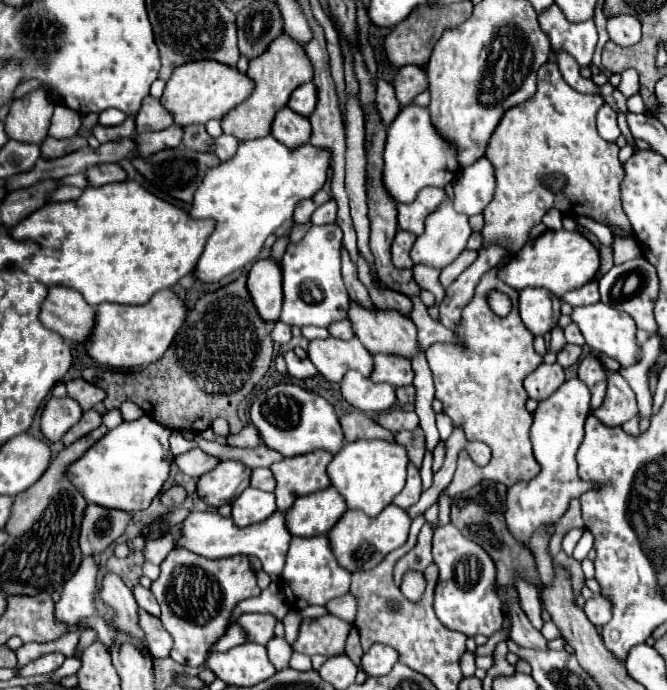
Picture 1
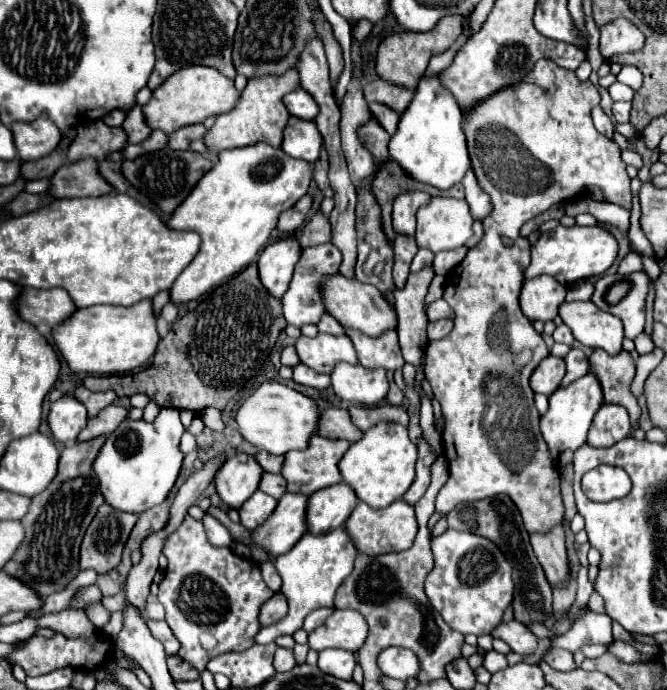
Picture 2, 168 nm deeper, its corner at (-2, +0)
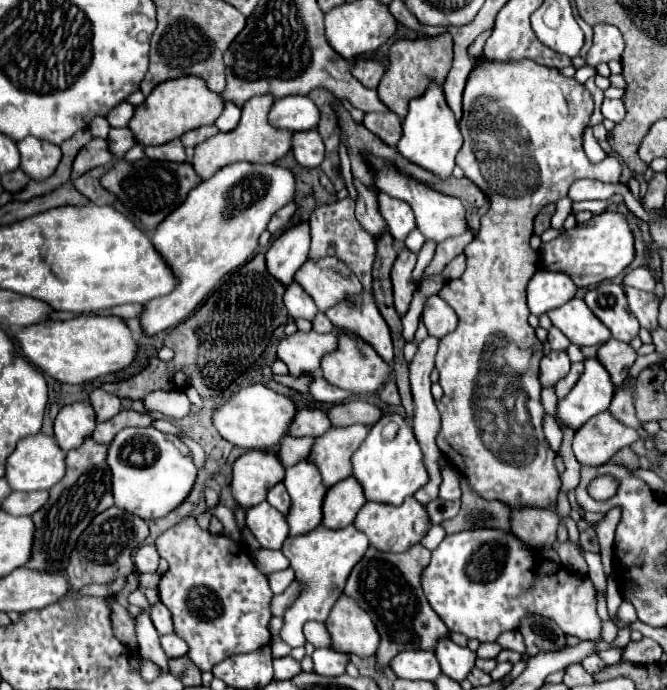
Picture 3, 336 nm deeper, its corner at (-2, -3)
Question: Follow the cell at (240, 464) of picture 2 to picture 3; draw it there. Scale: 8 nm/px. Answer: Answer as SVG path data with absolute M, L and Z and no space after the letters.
M248 450L234 462L232 494L242 508L256 506L266 500L268 488L284 480L284 466L274 452Z

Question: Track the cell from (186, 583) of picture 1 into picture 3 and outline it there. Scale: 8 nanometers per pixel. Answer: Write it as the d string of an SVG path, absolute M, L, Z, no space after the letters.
M188 516L166 530L162 536L158 536L156 548L170 566L158 584L160 600L172 612L176 634L186 640L190 648L188 656L202 672L212 670L228 656L254 652L270 642L268 622L272 618L270 600L274 594L268 586L266 576L252 562L252 554L244 546L244 542L234 542L228 536L212 536L208 530L202 530L198 526L194 516Z

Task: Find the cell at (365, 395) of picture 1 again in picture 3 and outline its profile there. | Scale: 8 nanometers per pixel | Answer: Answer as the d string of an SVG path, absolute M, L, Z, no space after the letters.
M338 332L338 346L334 352L322 356L322 374L324 378L344 390L356 392L356 394L372 394L376 392L382 382L386 380L390 372L390 366L378 356L378 352L366 344L364 340L360 340L360 336L350 334L350 332Z

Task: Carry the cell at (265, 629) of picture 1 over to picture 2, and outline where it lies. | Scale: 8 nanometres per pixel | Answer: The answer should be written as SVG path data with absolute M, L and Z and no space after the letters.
M276 593L272 599L268 599L262 609L260 609L260 625L268 627L276 621L280 621L280 617L284 617L284 613L288 611L286 605L286 597L282 593Z

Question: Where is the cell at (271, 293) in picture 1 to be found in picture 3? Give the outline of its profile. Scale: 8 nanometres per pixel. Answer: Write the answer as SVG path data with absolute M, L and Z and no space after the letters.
M300 222L292 228L286 228L268 248L266 264L268 272L288 286L294 280L296 270L306 262L310 248L310 226Z

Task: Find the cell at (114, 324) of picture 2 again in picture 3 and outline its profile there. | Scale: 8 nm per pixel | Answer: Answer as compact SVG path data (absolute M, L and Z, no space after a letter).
M78 316L64 322L46 320L16 332L16 340L34 366L64 384L84 384L98 376L118 372L136 356L134 338L116 316Z

